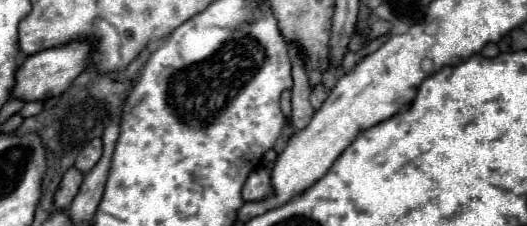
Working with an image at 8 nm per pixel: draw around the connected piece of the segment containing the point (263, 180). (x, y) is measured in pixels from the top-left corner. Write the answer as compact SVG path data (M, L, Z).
M255 169L243 185L243 199L245 201L261 201L261 199L267 199L269 195L273 195L273 185L271 185L269 171Z

